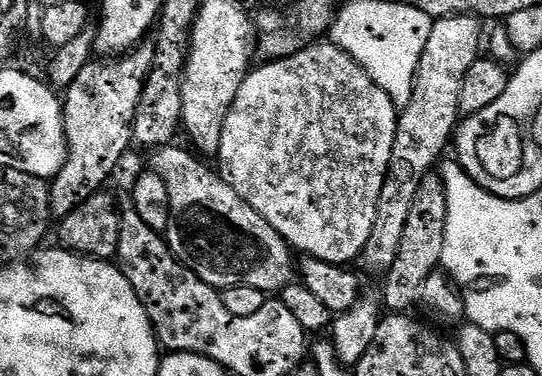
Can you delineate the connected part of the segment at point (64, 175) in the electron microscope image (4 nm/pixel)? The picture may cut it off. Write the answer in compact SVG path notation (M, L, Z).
M137 45L131 53L119 60L88 62L86 68L82 68L82 72L78 72L78 76L69 84L63 95L62 109L64 111L64 134L68 138L68 159L64 162L63 169L50 182L52 212L57 219L62 219L70 212L74 212L74 208L82 205L91 194L97 193L103 187L100 185L111 176L112 169L123 160L128 145L133 145L136 109L140 103L146 79L145 68L151 67L155 60L153 47L144 45Z

